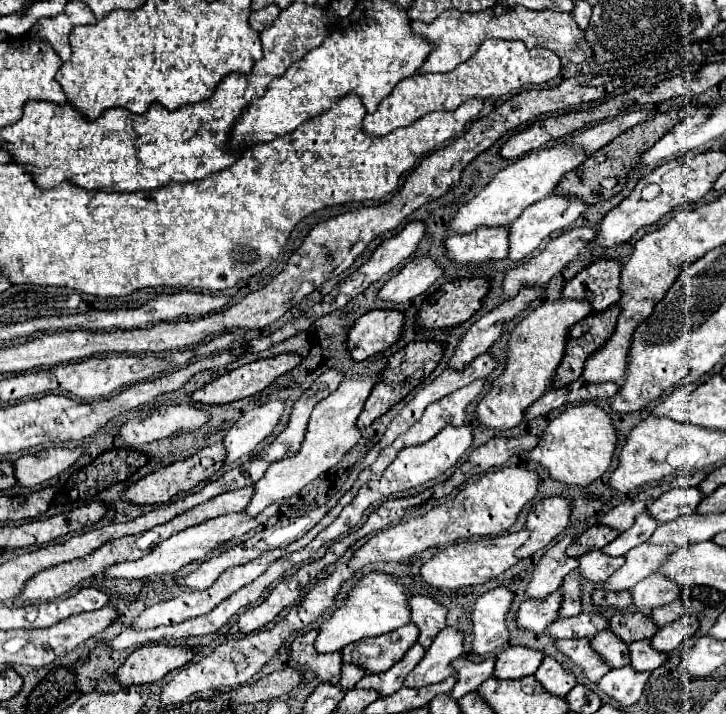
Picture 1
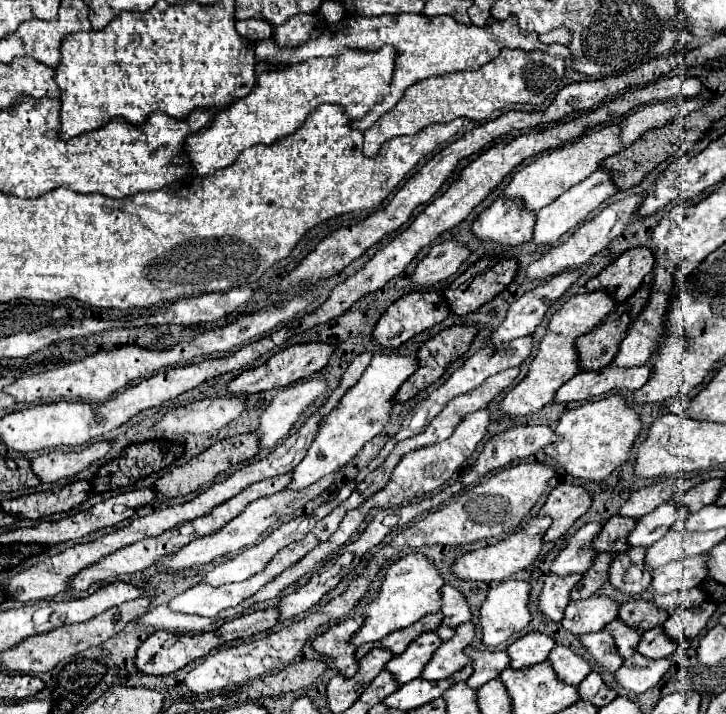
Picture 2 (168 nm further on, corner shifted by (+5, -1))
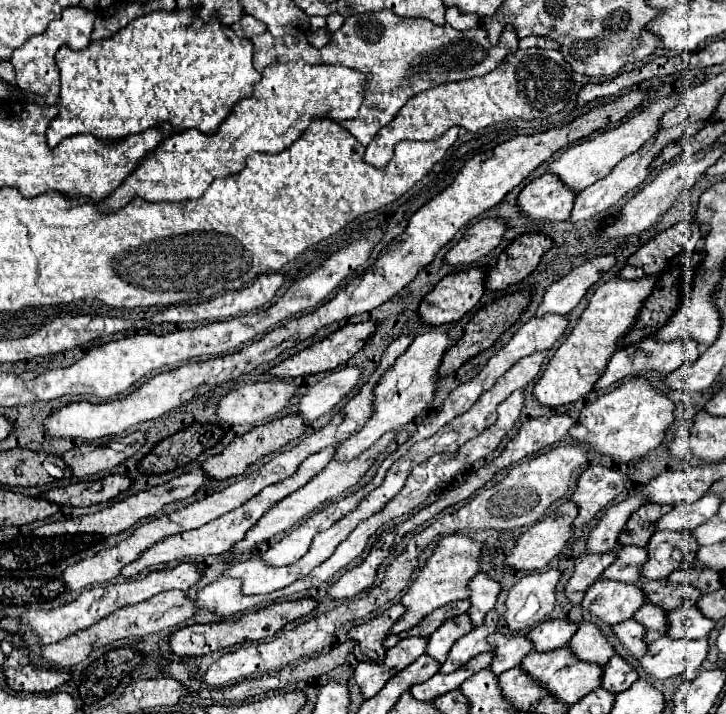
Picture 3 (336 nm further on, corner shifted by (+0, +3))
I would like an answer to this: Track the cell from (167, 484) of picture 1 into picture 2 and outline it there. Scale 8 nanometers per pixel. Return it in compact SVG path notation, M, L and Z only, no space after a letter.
M250 432L250 434L238 434L238 436L232 436L232 438L220 440L220 442L212 444L208 450L204 450L200 456L192 458L188 464L174 468L170 474L166 474L164 478L160 478L154 484L154 488L156 488L158 494L170 496L170 498L174 498L174 496L186 496L186 494L194 492L194 490L202 488L204 484L212 482L218 474L230 470L232 466L254 458L258 454L258 450L260 450L260 434L254 434L254 432Z

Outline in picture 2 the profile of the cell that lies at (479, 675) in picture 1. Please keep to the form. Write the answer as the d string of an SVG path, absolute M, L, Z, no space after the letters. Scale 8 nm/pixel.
M474 646L466 648L466 654L472 658L474 674L466 680L470 688L480 688L482 684L500 676L500 672L510 664L510 656L506 650L480 650Z

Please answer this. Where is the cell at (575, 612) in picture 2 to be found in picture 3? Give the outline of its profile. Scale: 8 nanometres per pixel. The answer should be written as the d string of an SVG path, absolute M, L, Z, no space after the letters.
M597 580L593 586L589 586L581 606L605 624L619 624L629 620L643 602L643 592L635 584Z

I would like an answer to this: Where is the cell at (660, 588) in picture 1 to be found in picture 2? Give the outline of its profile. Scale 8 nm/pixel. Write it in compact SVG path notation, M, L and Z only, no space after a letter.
M708 554L664 564L656 568L652 576L654 578L652 578L650 590L654 594L670 594L676 590L694 588L704 578L708 578Z

